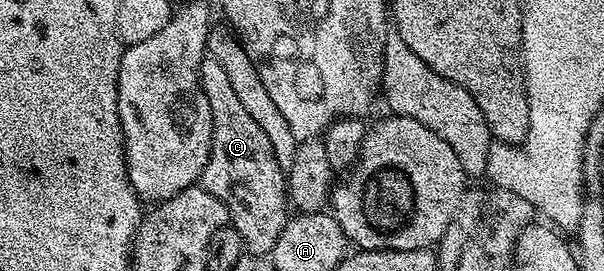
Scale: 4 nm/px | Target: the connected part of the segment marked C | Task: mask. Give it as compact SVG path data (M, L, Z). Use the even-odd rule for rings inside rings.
M205 58L200 67L200 85L212 111L212 152L198 181L199 187L214 194L232 214L243 210L247 196L252 199L256 212L278 207L280 199L283 201L286 196L286 173L278 166L266 134L262 134L258 122L250 118L246 106L242 106L242 98L234 94L226 70L222 70L216 60Z

